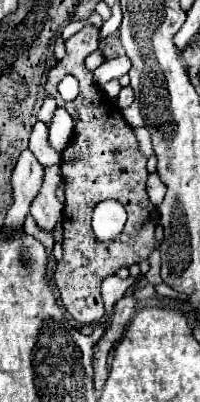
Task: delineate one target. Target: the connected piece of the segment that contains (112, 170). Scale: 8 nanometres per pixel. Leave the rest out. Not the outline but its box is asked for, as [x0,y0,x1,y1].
[45,26,159,324]

